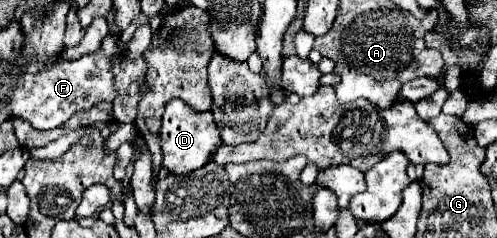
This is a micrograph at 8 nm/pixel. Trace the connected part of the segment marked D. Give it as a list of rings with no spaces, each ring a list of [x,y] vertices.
[[[174,98],[166,104],[166,110],[162,116],[160,138],[162,138],[162,152],[164,152],[162,166],[168,168],[176,176],[190,174],[190,172],[202,168],[206,162],[212,160],[212,154],[222,144],[220,130],[214,122],[214,114],[210,110],[196,112],[194,108],[190,108],[186,102],[182,102],[178,98]]]

